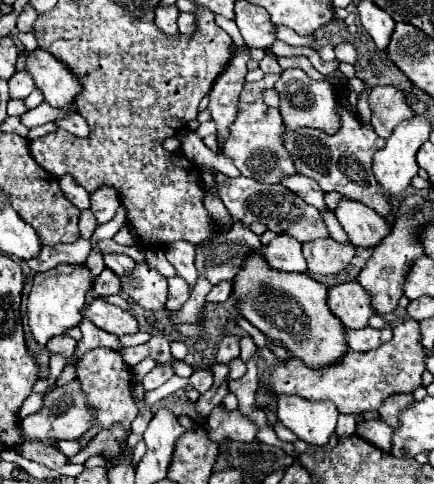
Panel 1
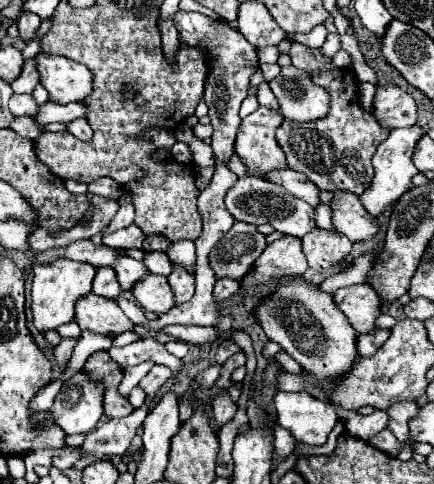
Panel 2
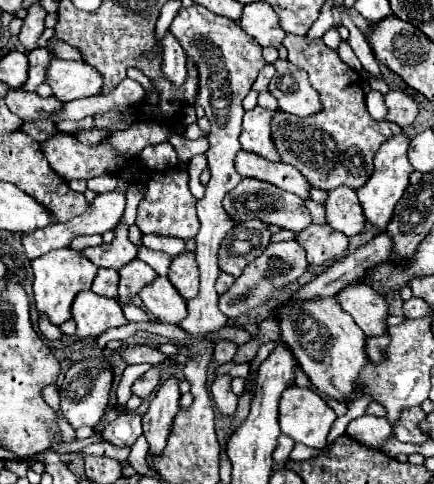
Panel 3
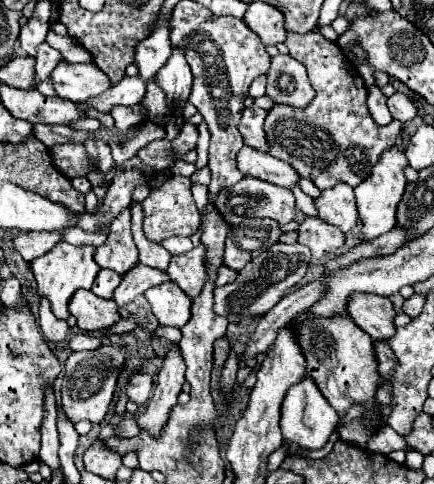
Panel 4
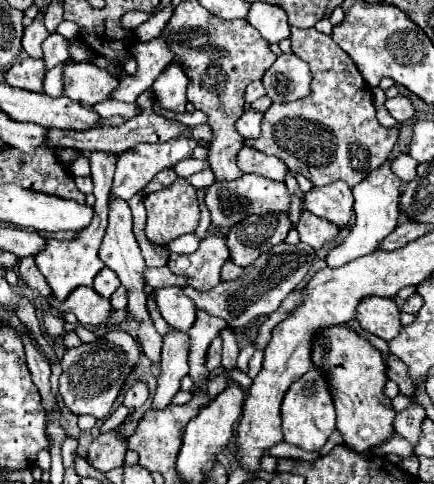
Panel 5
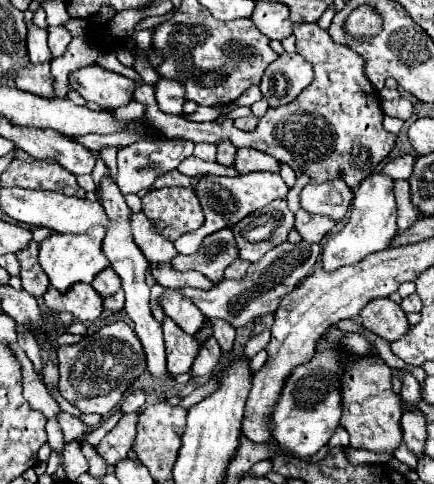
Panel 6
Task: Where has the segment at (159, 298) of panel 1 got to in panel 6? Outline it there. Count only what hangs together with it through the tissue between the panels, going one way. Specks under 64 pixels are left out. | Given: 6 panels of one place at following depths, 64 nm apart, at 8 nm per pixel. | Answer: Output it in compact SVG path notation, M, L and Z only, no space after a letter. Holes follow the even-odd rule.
M172 290L164 292L162 308L166 316L170 316L186 334L192 336L196 336L206 322L206 316L200 312L200 308L196 308L196 304Z

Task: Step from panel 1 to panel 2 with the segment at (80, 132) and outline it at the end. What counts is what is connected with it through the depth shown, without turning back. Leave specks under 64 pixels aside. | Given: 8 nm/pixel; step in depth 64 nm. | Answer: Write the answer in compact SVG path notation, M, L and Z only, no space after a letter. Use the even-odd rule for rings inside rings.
M78 118L72 124L68 124L68 132L74 134L78 140L92 140L92 136L94 136L94 132L92 132L90 124L86 122L86 118Z

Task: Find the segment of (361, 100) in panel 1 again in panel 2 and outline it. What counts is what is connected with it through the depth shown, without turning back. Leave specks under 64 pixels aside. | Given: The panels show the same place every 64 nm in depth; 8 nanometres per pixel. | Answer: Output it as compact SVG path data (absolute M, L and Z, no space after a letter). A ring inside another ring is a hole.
M362 82L360 85L358 100L364 111L369 112L370 106L376 92L376 86L369 82Z

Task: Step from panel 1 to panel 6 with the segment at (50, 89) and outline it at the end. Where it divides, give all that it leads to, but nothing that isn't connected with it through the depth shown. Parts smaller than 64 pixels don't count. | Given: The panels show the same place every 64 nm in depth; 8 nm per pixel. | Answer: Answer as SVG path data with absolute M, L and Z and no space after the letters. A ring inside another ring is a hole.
M98 64L72 72L70 84L84 100L96 102L108 110L116 110L132 102L136 90L136 80L104 70Z

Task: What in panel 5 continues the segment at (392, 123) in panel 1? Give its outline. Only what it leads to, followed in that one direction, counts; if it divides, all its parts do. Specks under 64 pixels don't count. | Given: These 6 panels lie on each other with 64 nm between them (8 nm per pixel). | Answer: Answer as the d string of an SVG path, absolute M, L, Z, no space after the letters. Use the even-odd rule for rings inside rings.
M398 94L396 98L390 98L390 100L386 100L386 110L398 120L398 122L406 122L406 120L410 120L412 116L414 116L414 106L412 106L412 102L406 98L406 96L402 96L402 94Z

